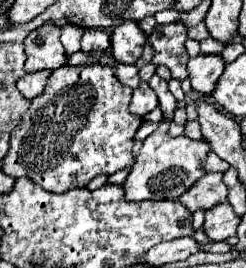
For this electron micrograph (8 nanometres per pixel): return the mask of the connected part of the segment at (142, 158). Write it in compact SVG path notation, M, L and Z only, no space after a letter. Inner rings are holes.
M157 74L151 76L149 80L151 90L157 92L157 100L159 107L163 113L163 124L157 132L153 132L151 136L145 138L143 148L139 150L139 154L135 156L135 164L131 168L131 174L127 176L127 180L123 182L125 188L125 198L127 200L165 200L165 198L173 198L177 200L183 192L187 192L201 176L205 176L207 172L203 170L203 162L205 156L209 152L209 144L205 140L193 140L187 136L177 136L171 138L168 134L170 123L173 121L173 114L177 108L177 101L173 94L167 90L167 82L163 78L159 78Z

